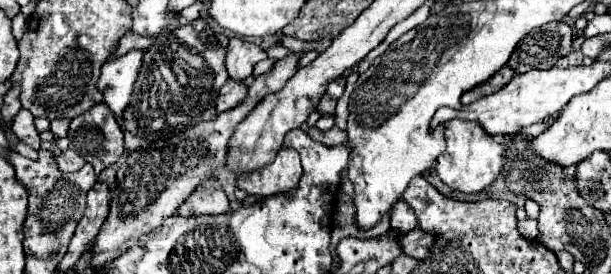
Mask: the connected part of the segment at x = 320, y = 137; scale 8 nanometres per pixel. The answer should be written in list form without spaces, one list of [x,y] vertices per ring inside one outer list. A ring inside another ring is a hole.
[[[314,126],[314,128],[308,130],[308,134],[310,134],[316,142],[322,142],[322,144],[326,144],[326,146],[338,146],[338,144],[346,144],[346,142],[348,142],[348,140],[346,140],[346,132],[340,130],[338,126],[330,128],[328,132],[322,132],[322,130],[318,130],[318,128]]]

